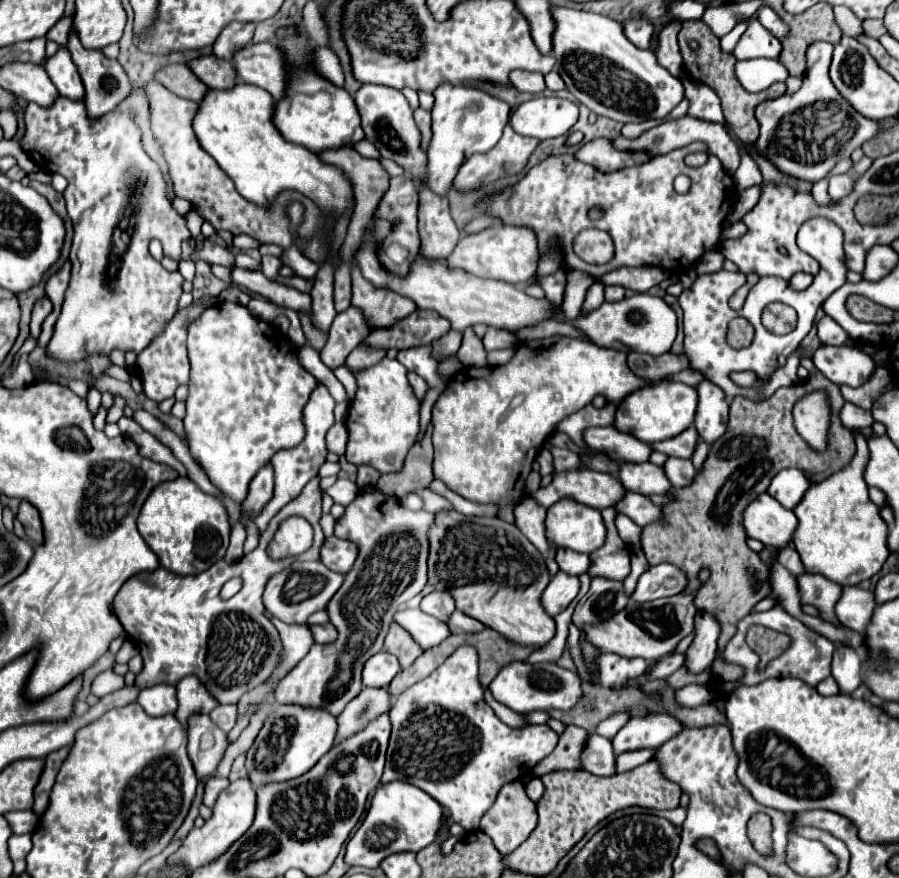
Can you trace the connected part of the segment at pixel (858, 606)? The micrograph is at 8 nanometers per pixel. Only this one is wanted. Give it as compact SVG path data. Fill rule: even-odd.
M845 586L843 596L837 602L839 620L845 622L845 626L849 626L851 630L863 634L873 615L875 604L873 592L861 590L857 586Z

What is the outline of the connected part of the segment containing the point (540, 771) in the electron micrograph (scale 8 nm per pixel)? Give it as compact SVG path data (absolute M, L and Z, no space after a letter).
M569 724L563 734L559 734L557 748L549 758L543 758L539 764L531 769L533 776L540 777L554 770L577 770L581 769L580 754L583 744L587 740L589 732Z

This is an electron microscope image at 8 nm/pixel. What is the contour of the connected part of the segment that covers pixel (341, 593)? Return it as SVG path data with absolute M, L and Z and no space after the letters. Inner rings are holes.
M377 488L361 490L355 500L345 508L345 514L335 522L335 536L355 542L359 546L359 556L353 568L345 574L343 586L329 600L325 608L329 622L337 628L339 636L333 644L315 644L309 654L277 684L275 698L279 704L301 704L301 706L321 706L333 716L339 716L343 708L361 690L361 666L377 652L381 652L383 640L389 632L395 612L399 606L413 596L417 596L427 584L427 556L429 556L429 526L433 524L433 514L419 510L411 512L399 504L397 498L379 492Z

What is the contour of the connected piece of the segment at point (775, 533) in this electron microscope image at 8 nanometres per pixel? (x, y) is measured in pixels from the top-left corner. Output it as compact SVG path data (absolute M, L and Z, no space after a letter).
M761 494L745 508L743 526L749 538L755 538L765 546L785 548L793 538L797 518L769 494Z

